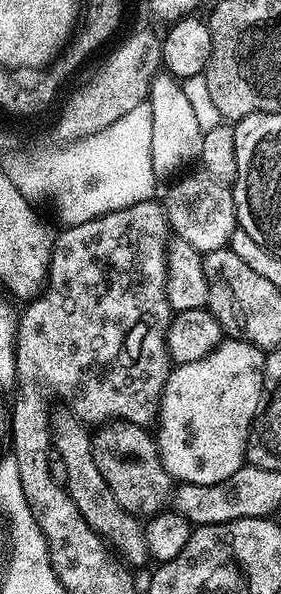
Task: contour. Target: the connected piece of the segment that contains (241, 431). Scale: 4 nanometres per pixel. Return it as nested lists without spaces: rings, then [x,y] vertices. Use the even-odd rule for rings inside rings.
[[[224,339],[202,359],[194,359],[194,363],[176,365],[169,372],[158,398],[160,430],[155,430],[154,440],[164,469],[177,482],[219,483],[229,479],[230,475],[245,465],[248,432],[252,430],[252,420],[260,409],[265,356],[265,350],[248,341]]]

